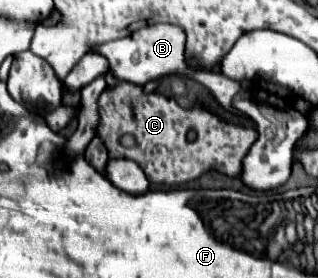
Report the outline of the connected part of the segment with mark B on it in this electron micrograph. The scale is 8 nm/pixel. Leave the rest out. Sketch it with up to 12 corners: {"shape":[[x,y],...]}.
{"shape":[[178,25],[98,47],[114,77],[148,83],[186,71]]}

